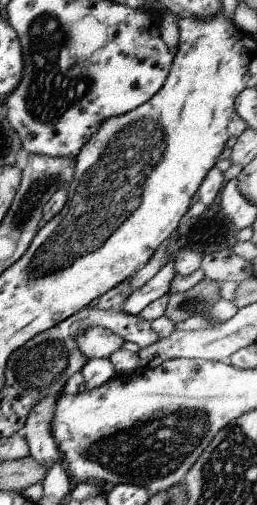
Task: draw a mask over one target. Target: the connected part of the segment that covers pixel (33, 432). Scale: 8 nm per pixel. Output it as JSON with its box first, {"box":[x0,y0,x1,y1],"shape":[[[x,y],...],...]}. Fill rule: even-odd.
{"box":[21,397,59,471],"shape":[[[42,397],[38,405],[30,409],[26,415],[26,423],[21,430],[21,435],[29,448],[29,457],[40,462],[44,471],[52,467],[52,463],[59,461],[57,447],[50,435],[50,421],[54,415],[54,405],[57,397]]]}

